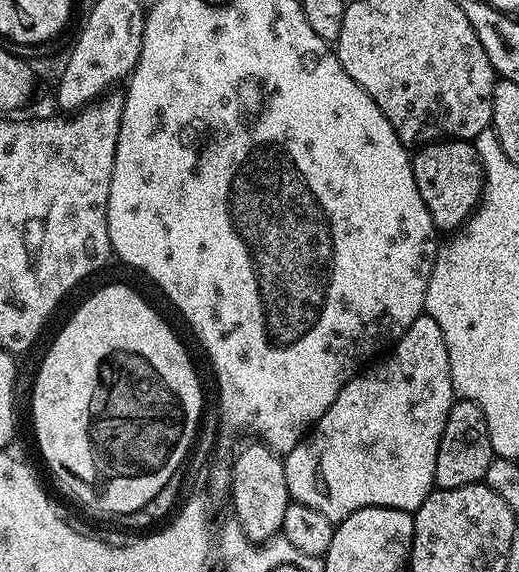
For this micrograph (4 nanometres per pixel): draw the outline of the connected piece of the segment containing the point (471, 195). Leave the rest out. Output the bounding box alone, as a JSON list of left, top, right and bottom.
[412,141,484,230]

